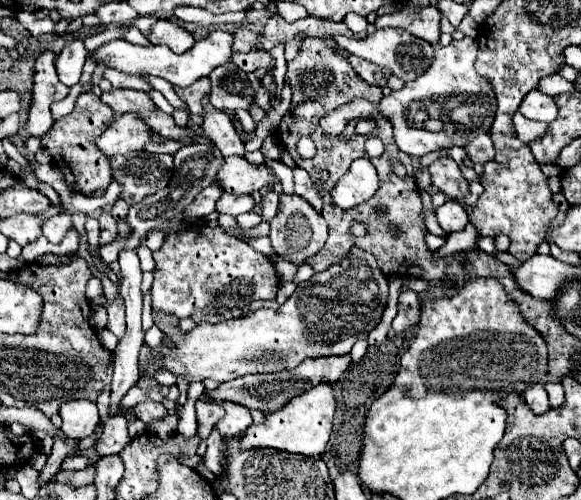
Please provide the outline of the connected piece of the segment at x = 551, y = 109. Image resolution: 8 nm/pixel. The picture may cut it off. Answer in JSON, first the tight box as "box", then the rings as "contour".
{"box":[520,89,558,123],"contour":[[[534,89],[520,103],[520,113],[524,113],[524,117],[528,119],[552,123],[558,117],[558,105],[554,103],[554,97]]]}

